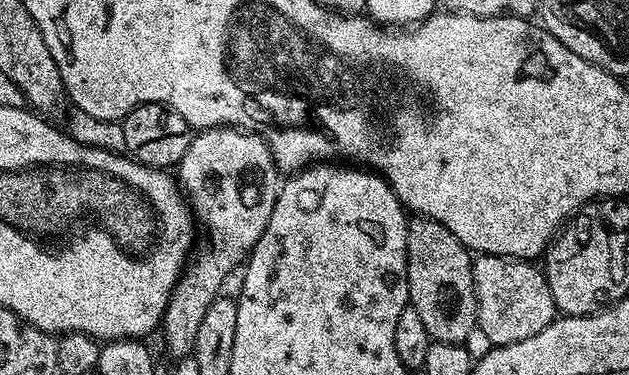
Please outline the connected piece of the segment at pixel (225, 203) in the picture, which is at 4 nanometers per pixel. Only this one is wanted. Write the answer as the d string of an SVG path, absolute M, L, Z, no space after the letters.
M205 128L192 139L189 150L178 164L177 179L198 223L202 227L203 224L207 227L207 245L199 253L198 251L194 253L193 259L179 275L179 281L171 292L171 298L167 301L167 309L161 321L161 332L165 334L163 340L167 343L168 354L175 356L174 358L187 358L195 351L197 326L201 326L201 318L205 318L205 310L209 310L215 297L224 291L223 283L226 282L227 275L246 261L251 255L253 246L266 230L269 214L273 214L273 206L279 197L281 173L275 164L271 147L262 135L242 128Z

